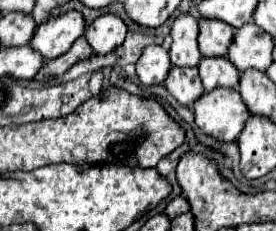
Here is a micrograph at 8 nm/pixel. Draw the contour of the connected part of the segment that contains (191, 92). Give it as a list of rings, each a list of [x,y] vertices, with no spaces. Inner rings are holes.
[[[172,67],[164,79],[164,85],[182,105],[188,107],[204,93],[202,81],[198,77],[198,67]]]

